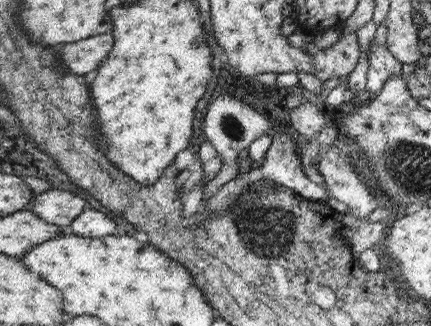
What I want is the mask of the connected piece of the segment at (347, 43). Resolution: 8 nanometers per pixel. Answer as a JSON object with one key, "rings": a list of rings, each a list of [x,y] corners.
{"rings":[[[351,32],[345,37],[339,36],[333,45],[311,55],[316,71],[314,75],[323,81],[348,75],[355,69],[359,55],[361,51],[356,32]]]}

